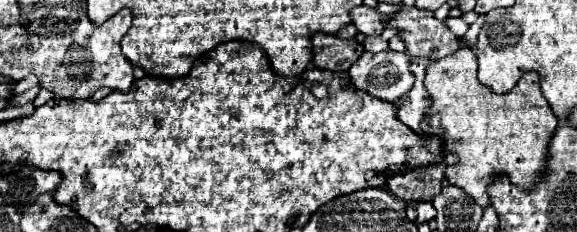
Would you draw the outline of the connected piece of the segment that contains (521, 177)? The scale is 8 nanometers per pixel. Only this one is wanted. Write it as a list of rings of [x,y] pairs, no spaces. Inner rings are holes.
[[[464,44],[454,54],[428,66],[424,86],[434,104],[420,124],[422,132],[442,138],[446,148],[460,158],[458,164],[446,168],[446,180],[470,194],[478,206],[490,206],[486,186],[496,178],[494,174],[506,174],[522,190],[532,190],[534,182],[544,178],[548,146],[558,128],[558,118],[540,92],[536,72],[526,72],[508,94],[494,94],[478,82],[476,54]]]

